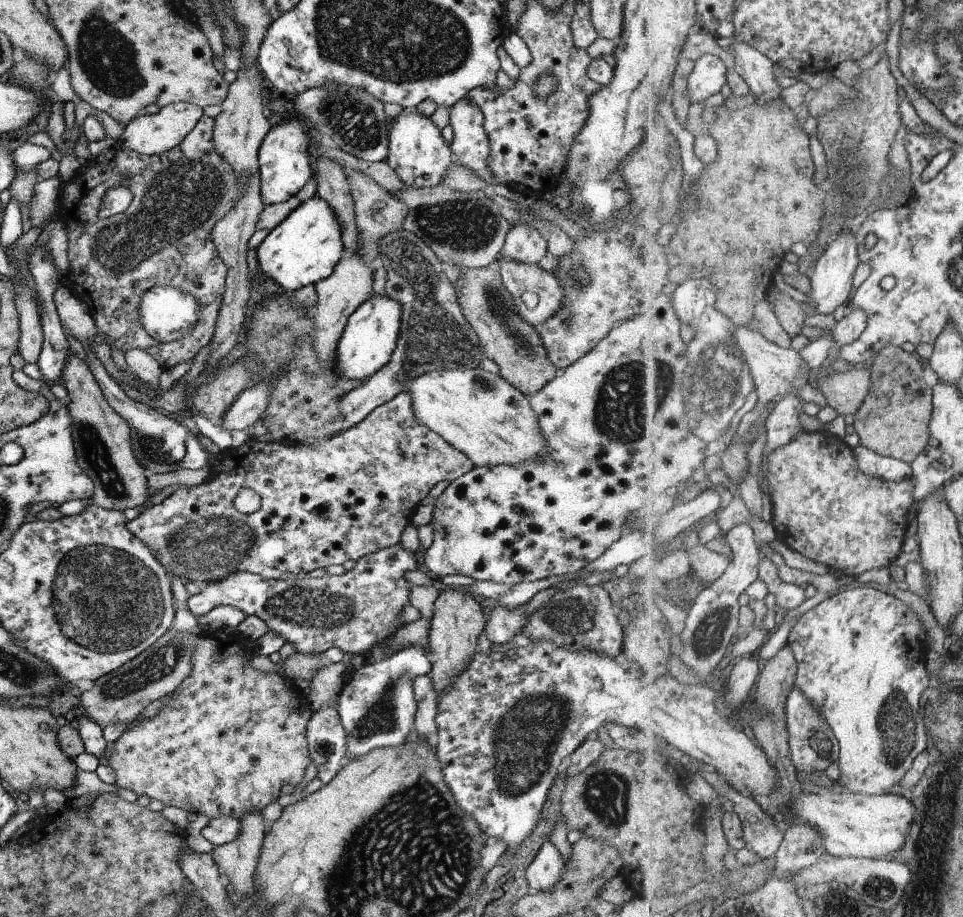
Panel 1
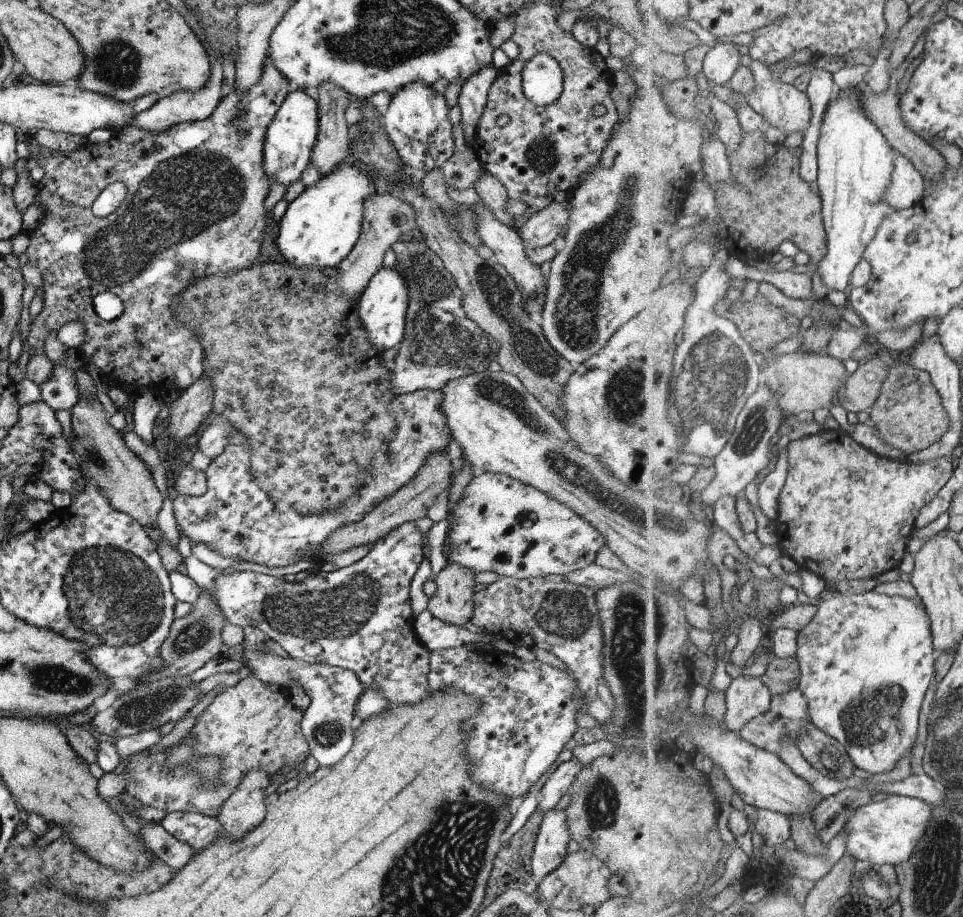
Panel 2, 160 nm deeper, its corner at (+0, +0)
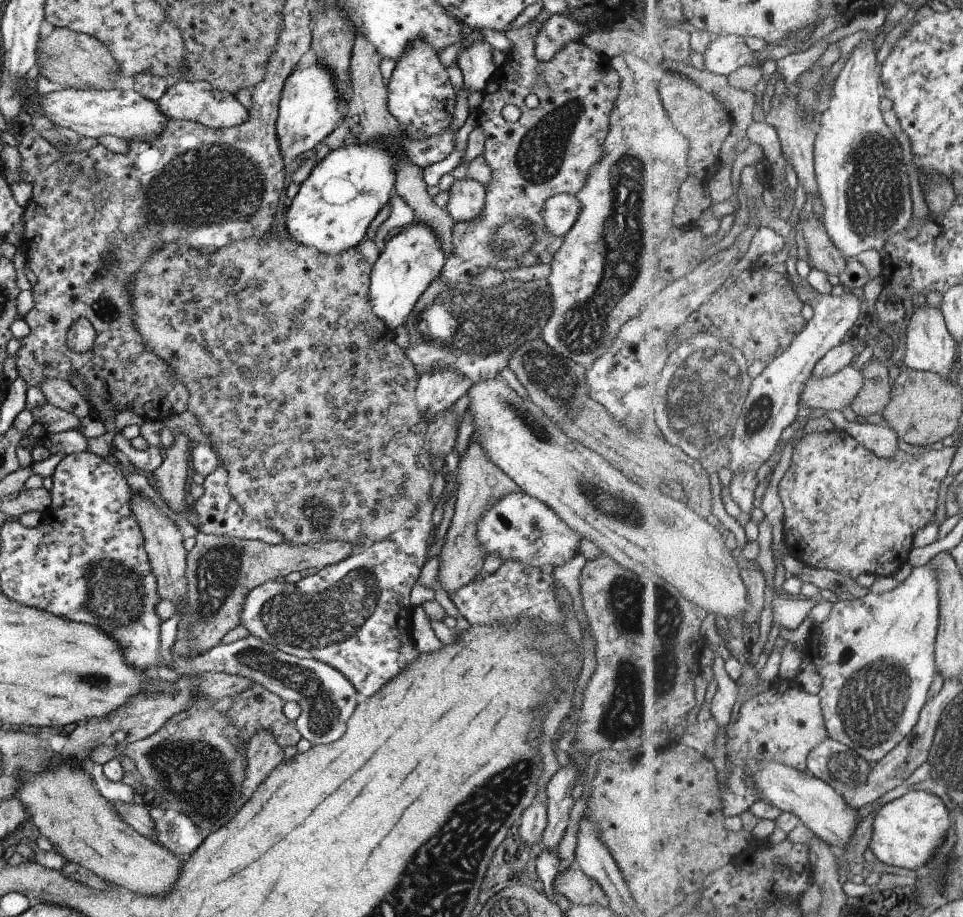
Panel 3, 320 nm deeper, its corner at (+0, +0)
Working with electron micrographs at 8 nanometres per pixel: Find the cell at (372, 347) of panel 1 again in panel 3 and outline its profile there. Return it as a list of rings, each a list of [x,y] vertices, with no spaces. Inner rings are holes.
[[[409,223],[400,232],[384,242],[375,262],[370,266],[367,289],[372,311],[385,323],[391,332],[405,324],[409,312],[421,293],[440,274],[446,261],[437,233],[423,223]]]

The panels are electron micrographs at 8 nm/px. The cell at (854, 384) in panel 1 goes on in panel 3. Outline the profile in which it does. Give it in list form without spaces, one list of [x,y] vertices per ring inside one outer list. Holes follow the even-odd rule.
[[[871,360],[862,367],[865,377],[864,390],[852,404],[852,410],[859,416],[883,414],[892,399],[889,368],[877,360]]]

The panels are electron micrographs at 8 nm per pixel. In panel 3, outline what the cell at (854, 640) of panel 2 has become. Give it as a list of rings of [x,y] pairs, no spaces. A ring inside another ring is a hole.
[[[929,565],[915,567],[911,574],[887,592],[868,592],[862,597],[838,600],[829,618],[818,625],[805,652],[822,676],[821,706],[831,738],[854,748],[869,762],[885,758],[906,736],[912,734],[937,674],[936,642],[940,627],[940,580]]]

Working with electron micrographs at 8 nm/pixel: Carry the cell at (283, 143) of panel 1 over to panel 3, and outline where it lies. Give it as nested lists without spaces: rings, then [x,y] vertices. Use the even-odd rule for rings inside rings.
[[[319,63],[294,68],[283,83],[278,100],[278,115],[274,124],[280,155],[290,163],[303,152],[311,150],[333,132],[344,117],[346,100],[338,95],[332,72]]]

